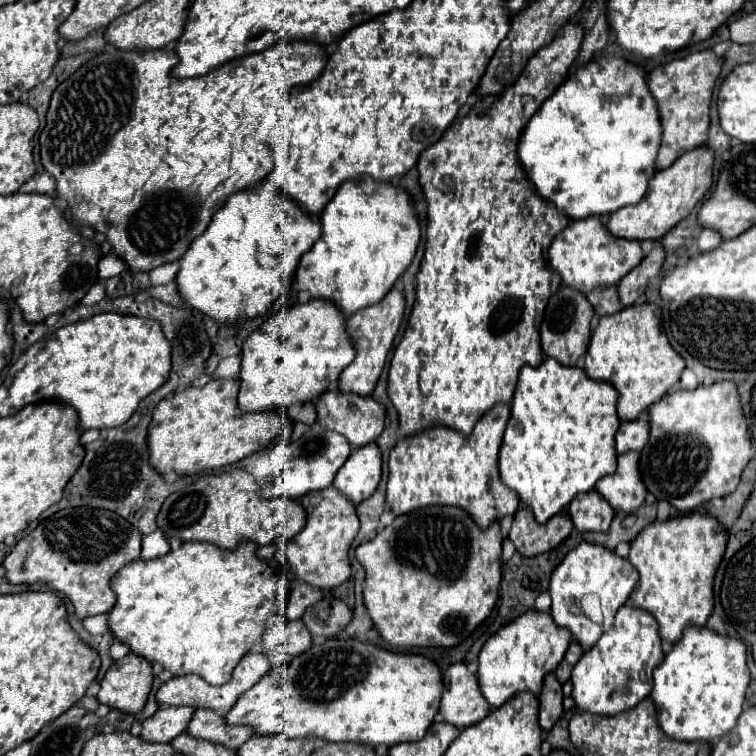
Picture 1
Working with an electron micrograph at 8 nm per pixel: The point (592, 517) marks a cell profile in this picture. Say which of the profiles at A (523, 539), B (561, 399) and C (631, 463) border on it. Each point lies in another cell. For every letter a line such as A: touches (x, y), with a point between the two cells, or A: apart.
A: touches (570, 518)
B: touches (577, 494)
C: touches (606, 500)

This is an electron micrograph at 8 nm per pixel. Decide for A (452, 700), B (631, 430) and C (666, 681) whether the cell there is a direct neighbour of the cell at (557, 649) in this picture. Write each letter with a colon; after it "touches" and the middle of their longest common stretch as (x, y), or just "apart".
A: touches (481, 692)
B: apart
C: apart

